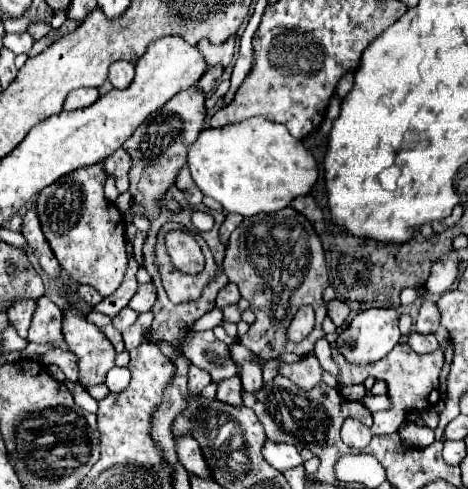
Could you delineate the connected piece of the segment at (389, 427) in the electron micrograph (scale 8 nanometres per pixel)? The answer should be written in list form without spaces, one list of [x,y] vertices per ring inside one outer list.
[[[397,343],[393,347],[393,351],[383,357],[381,361],[369,365],[349,365],[341,355],[339,351],[335,349],[335,345],[331,345],[333,349],[333,359],[337,361],[339,369],[341,369],[341,381],[343,385],[357,385],[357,383],[363,383],[370,374],[375,379],[383,379],[387,383],[387,395],[391,399],[391,409],[389,411],[379,411],[379,413],[373,413],[373,435],[385,435],[385,433],[395,433],[399,431],[399,427],[407,421],[407,415],[411,411],[425,411],[425,409],[431,409],[439,403],[439,371],[443,367],[443,351],[437,349],[437,351],[431,351],[431,353],[425,353],[425,355],[419,355],[419,353],[413,353],[413,349],[409,349],[407,343]]]

